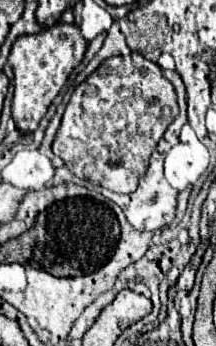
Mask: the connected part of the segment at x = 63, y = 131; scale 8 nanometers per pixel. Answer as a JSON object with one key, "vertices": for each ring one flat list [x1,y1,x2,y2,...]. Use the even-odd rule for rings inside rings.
{"vertices":[[134,52,129,56,116,56,104,60,70,96,70,102,64,110,62,124,56,132,52,152,62,158,72,174,92,184,104,186,112,192,132,194,138,186,138,180,148,168,148,160,158,140,162,138,168,124,178,116,176,92,174,86,164,78,160,66,142,54]]}

